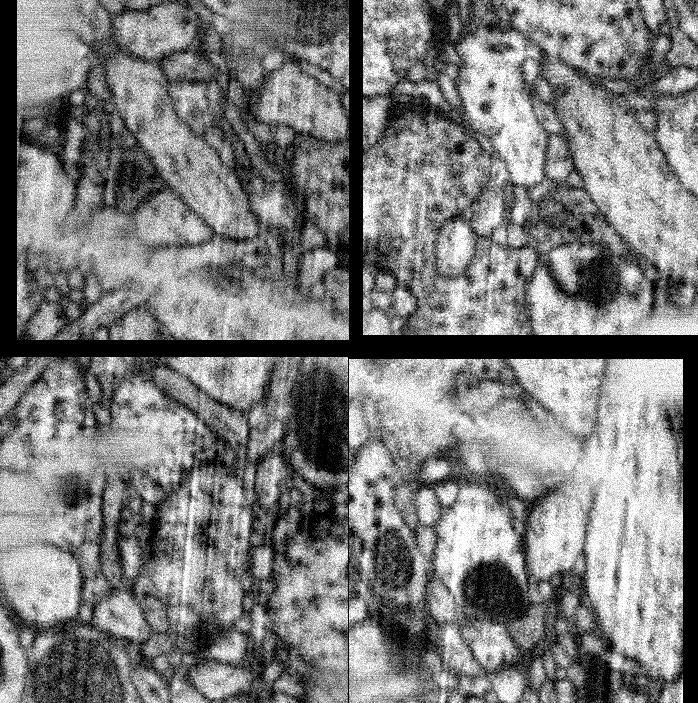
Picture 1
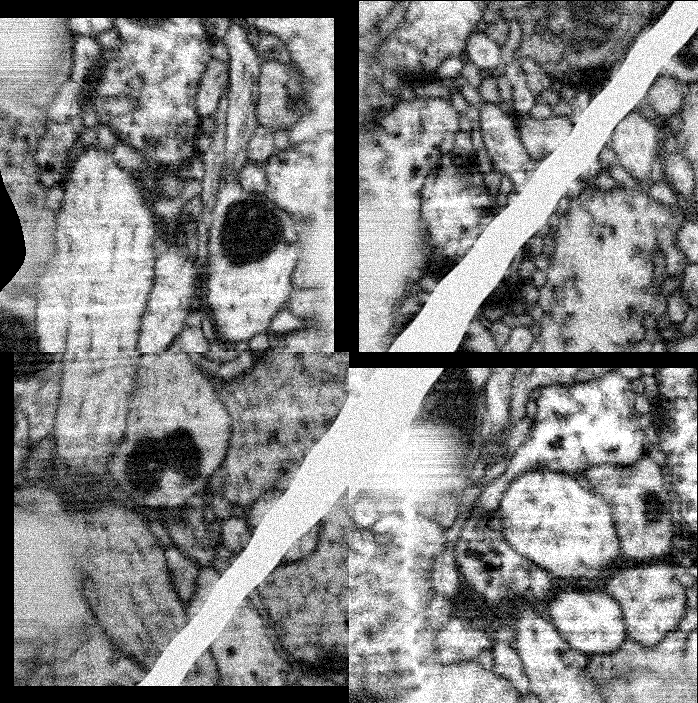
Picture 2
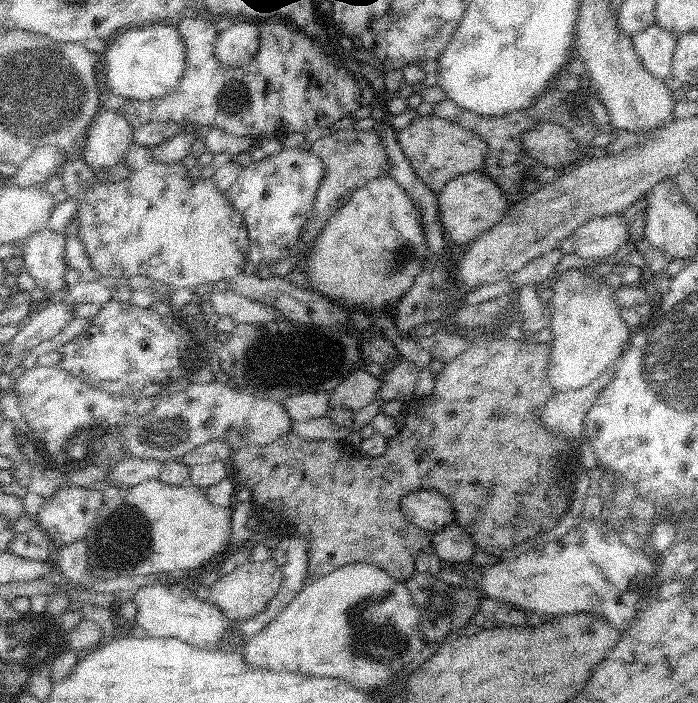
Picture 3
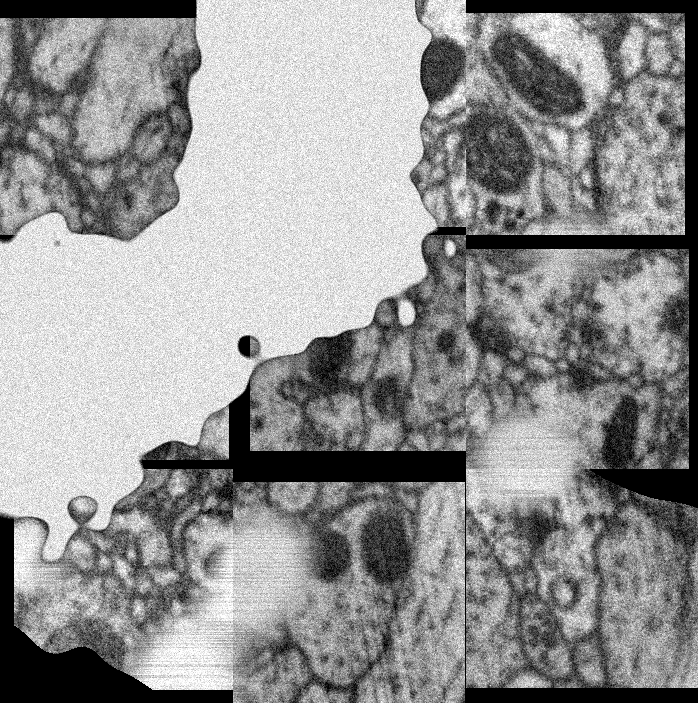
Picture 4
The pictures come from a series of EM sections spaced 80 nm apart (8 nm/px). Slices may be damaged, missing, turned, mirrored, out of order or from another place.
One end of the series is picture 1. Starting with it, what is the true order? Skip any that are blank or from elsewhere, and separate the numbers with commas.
1, 3, 2, 4

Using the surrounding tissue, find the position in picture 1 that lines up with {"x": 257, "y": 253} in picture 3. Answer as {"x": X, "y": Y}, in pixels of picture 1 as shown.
{"x": 220, "y": 449}

